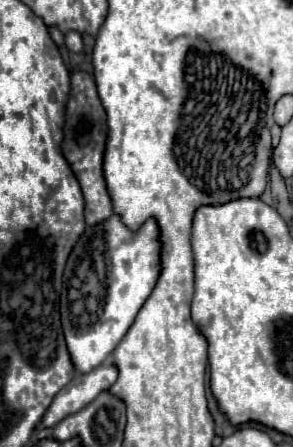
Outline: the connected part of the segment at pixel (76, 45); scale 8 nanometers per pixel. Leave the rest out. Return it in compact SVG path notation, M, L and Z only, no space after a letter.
M69 32L69 34L65 36L65 42L67 42L69 52L79 54L79 52L83 50L83 40L81 40L81 34L79 34L79 32Z

